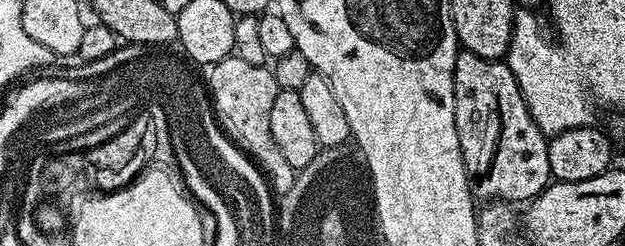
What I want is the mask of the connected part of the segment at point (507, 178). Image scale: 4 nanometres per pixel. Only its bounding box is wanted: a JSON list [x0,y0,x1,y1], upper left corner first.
[454,51,552,202]

